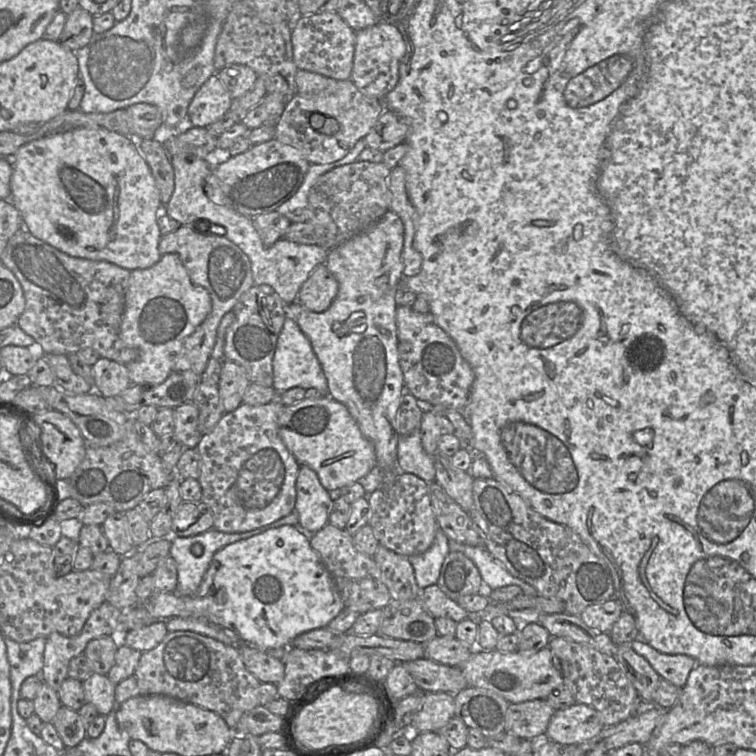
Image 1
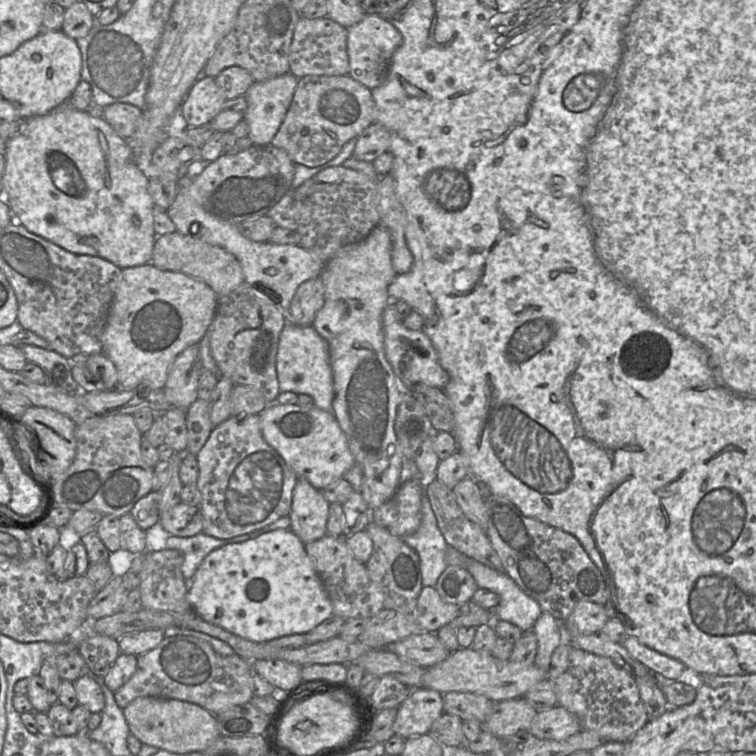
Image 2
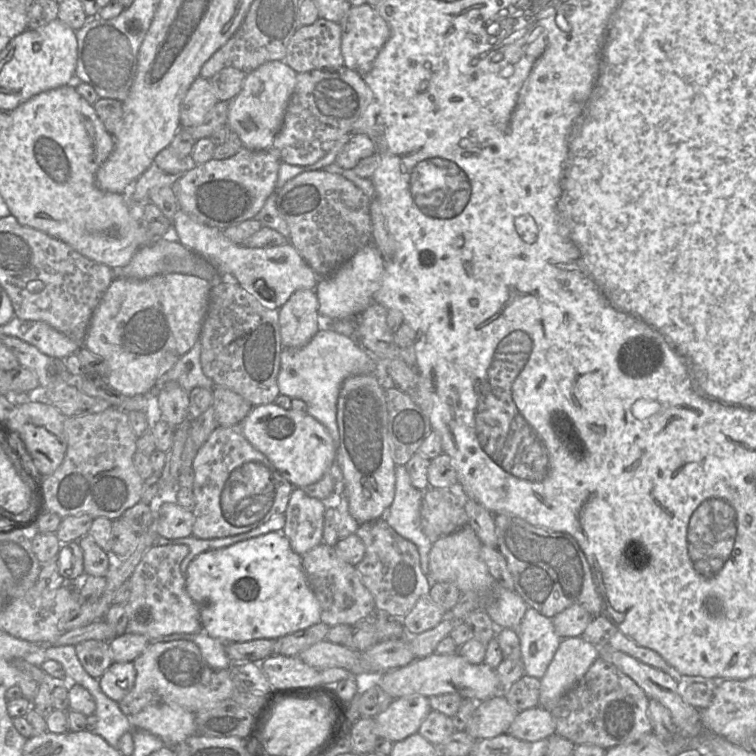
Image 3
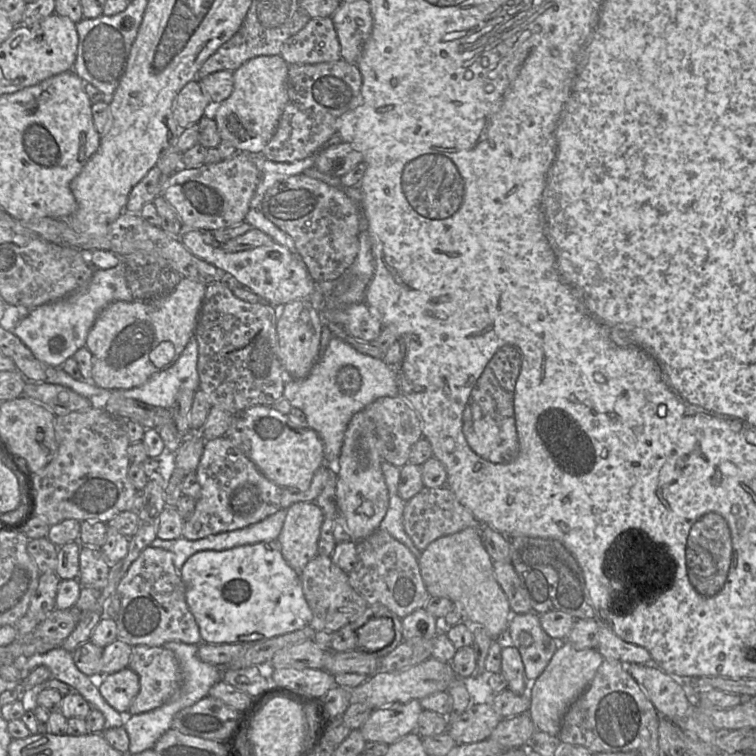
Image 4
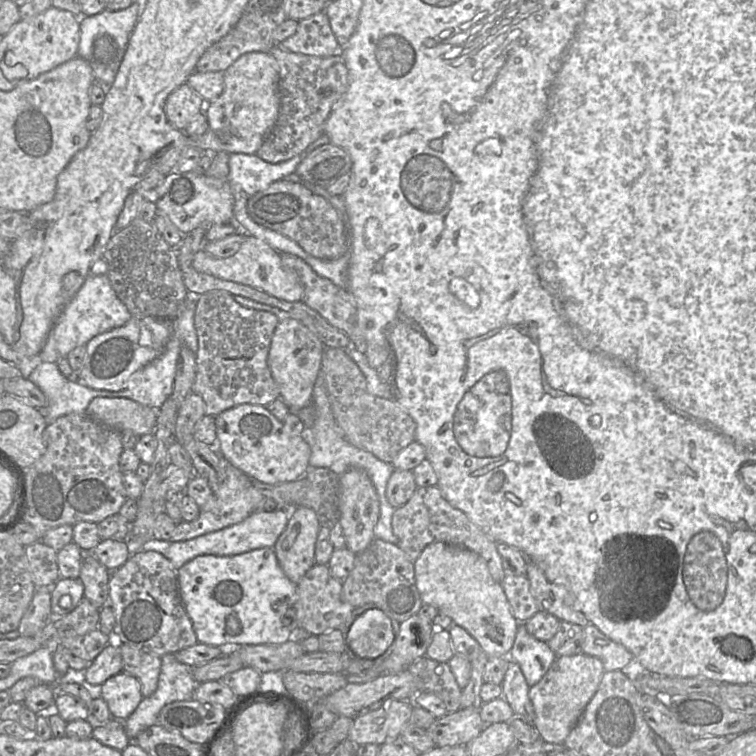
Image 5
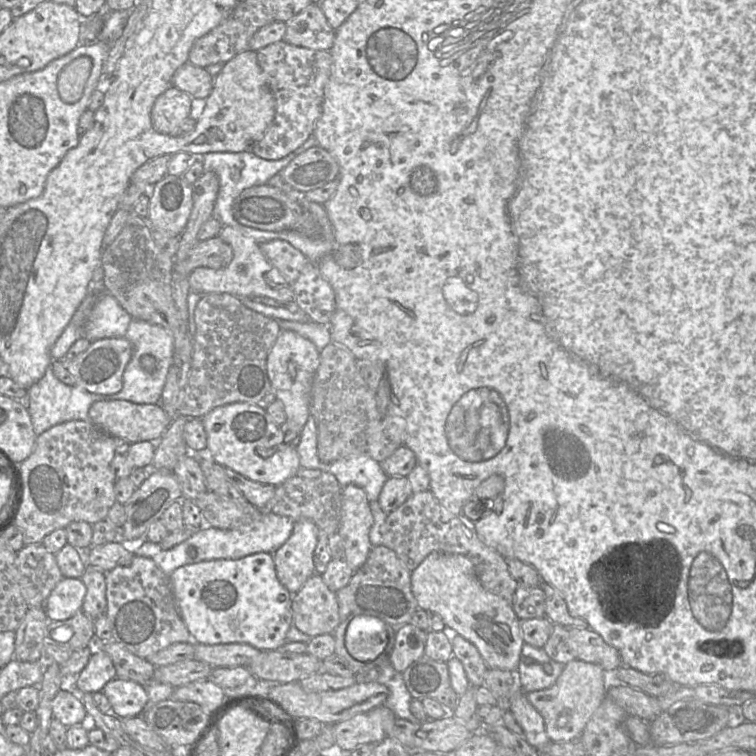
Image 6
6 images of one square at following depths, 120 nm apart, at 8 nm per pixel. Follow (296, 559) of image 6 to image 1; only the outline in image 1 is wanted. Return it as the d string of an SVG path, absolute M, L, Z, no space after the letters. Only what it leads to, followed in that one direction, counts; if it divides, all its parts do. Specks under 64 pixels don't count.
M306 465L299 467L295 509L300 525L310 532L315 533L329 523L330 492L322 486L316 472Z

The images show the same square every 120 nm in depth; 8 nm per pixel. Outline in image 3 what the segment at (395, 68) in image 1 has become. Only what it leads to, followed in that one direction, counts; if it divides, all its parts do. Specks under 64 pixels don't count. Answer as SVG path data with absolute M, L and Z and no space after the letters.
M365 3L351 6L338 23L342 30L344 66L361 76L366 75L390 37L387 22L373 6Z

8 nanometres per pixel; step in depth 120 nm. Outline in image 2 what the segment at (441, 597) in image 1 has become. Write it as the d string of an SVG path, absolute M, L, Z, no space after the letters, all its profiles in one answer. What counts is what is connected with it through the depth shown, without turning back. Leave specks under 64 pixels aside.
M423 587L411 614L420 628L431 633L449 624L461 613L457 605L443 601L435 587Z

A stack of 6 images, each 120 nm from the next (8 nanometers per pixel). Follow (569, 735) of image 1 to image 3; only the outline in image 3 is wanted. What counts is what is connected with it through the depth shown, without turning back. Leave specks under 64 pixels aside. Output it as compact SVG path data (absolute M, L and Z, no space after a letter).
M537 706L519 712L507 734L520 740L536 742L556 733L556 722L551 711Z

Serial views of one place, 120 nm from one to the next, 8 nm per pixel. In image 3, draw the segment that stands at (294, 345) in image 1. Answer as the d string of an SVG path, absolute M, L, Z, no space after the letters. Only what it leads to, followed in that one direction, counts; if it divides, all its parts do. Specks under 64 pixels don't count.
M322 326L305 346L283 348L278 374L279 392L291 399L303 400L307 404L308 414L325 426L338 448L340 436L337 424L337 401L340 390L347 378L360 374L375 375L385 390L395 387L386 369L382 365L377 365L377 359L356 339Z

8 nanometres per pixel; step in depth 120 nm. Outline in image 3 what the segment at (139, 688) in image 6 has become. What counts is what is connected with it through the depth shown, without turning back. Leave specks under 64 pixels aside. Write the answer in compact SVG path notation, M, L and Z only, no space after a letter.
M113 662L99 678L99 684L103 693L118 703L132 690L135 679L133 662Z

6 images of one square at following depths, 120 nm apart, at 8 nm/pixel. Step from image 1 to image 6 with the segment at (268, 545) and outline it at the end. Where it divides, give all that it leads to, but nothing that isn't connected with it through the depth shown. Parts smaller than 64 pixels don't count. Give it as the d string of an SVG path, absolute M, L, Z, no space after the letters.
M273 554L201 561L175 569L169 578L180 615L195 643L244 643L270 651L287 642L293 595L277 578Z

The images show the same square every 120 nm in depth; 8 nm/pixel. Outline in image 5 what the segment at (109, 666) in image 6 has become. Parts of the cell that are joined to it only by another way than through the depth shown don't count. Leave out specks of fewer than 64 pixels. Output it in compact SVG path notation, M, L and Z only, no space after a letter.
M111 641L84 671L84 679L92 685L102 685L108 678L123 671L120 652L122 642Z

